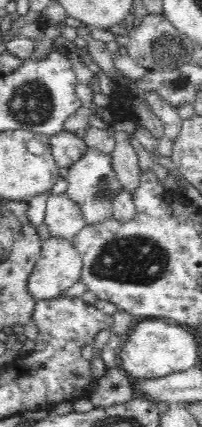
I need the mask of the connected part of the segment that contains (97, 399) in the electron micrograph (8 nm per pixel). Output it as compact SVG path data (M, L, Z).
M115 366L107 368L106 373L99 378L94 388L88 396L94 407L112 407L113 405L123 405L133 399L135 387L129 383L127 374Z

